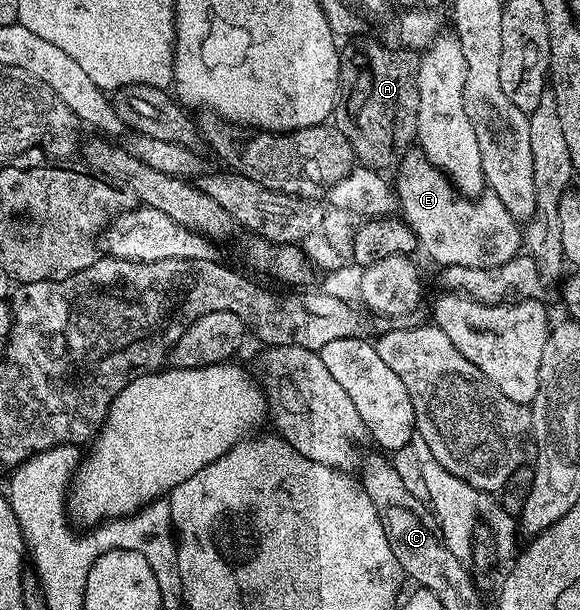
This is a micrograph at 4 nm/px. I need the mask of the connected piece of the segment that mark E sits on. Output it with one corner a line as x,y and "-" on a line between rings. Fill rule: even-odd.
410,151
401,159
401,164
396,166
395,174
397,173
397,181
395,177
395,201
399,206
400,216
410,227
415,231
417,236
417,244
433,261
438,261
438,266
454,265
455,267
479,267
480,269
498,269
503,263
507,263
512,257
518,256
523,249
523,229
518,221
511,215
511,211
507,211
507,207
503,207
503,203
499,199
499,195
495,195
492,191
485,191
480,196
475,198
467,198
460,196
449,178
441,173
431,164
425,157
425,154
420,151

